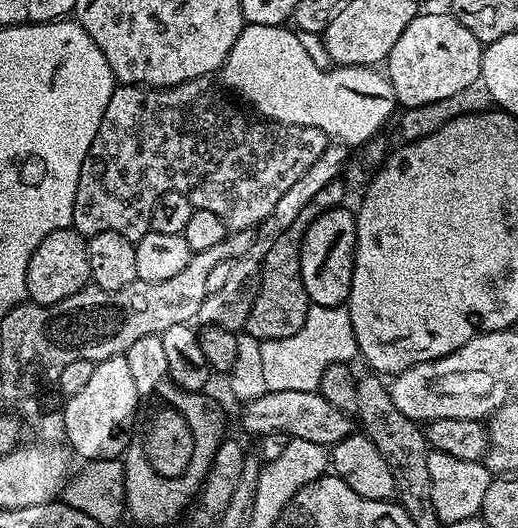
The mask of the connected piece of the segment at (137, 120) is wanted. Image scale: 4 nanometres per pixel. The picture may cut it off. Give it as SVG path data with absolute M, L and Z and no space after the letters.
M209 78L185 80L174 88L146 88L139 84L114 87L111 102L103 110L103 122L95 130L95 142L87 150L79 186L75 190L73 231L88 238L100 232L123 234L131 241L143 239L151 226L155 198L168 192L183 194L194 208L212 210L225 220L229 230L253 230L275 209L279 198L331 144L323 130L315 126L280 124L277 120L244 116L229 104L226 93Z

